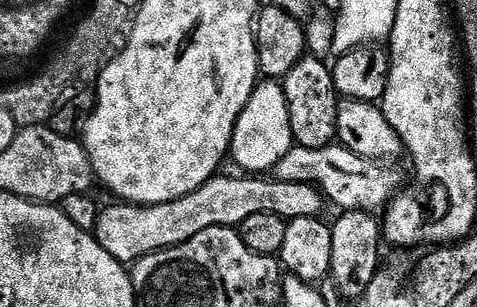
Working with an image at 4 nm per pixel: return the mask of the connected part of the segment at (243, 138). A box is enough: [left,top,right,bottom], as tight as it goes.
[227,79,294,175]

